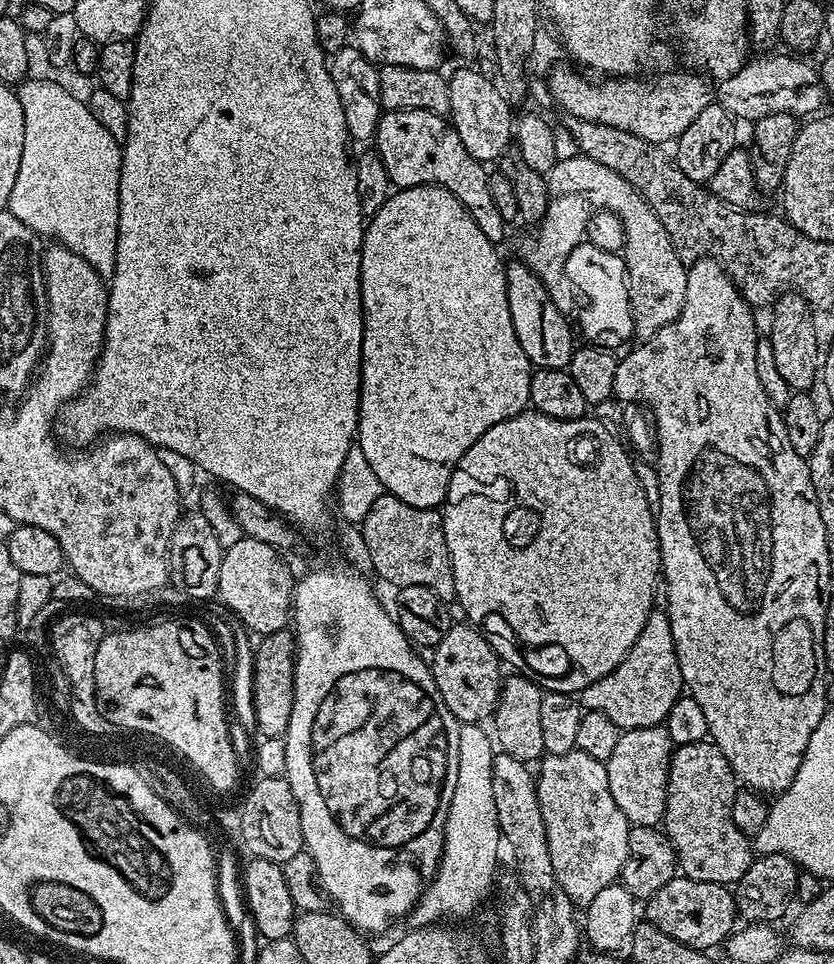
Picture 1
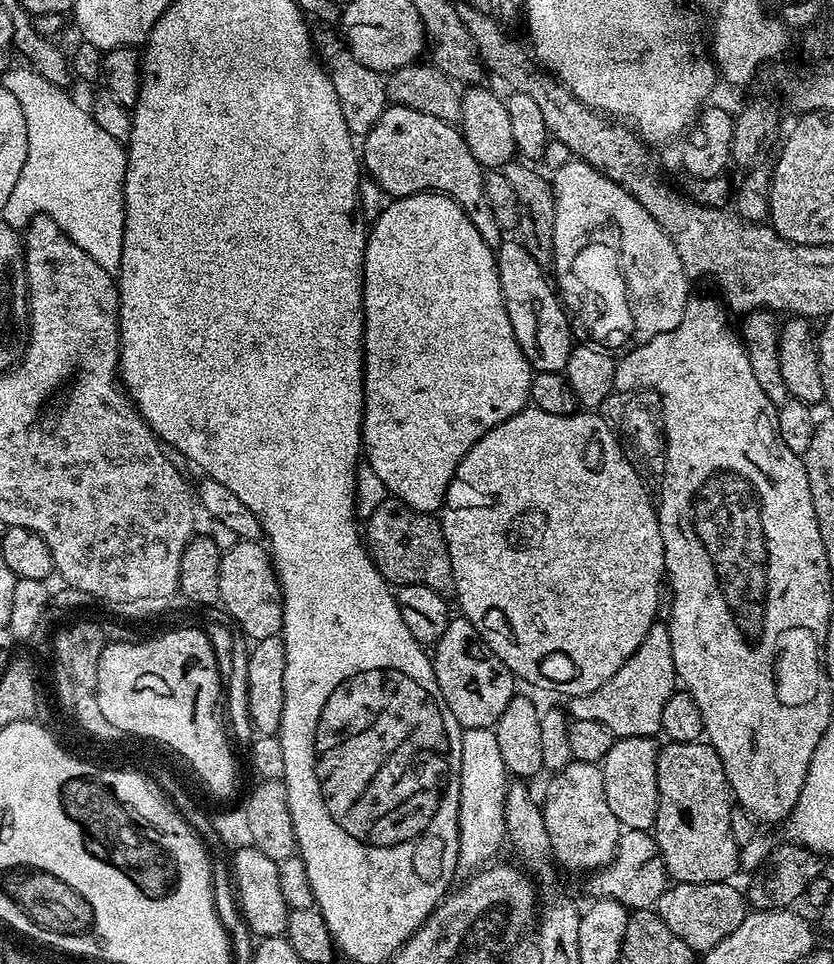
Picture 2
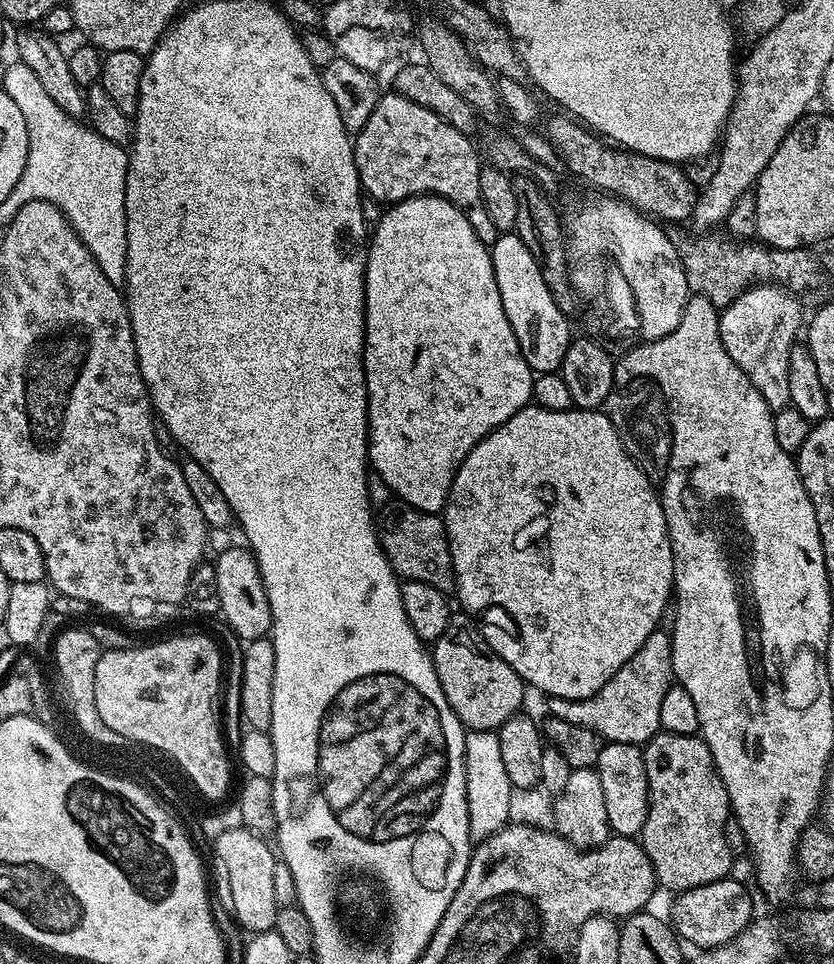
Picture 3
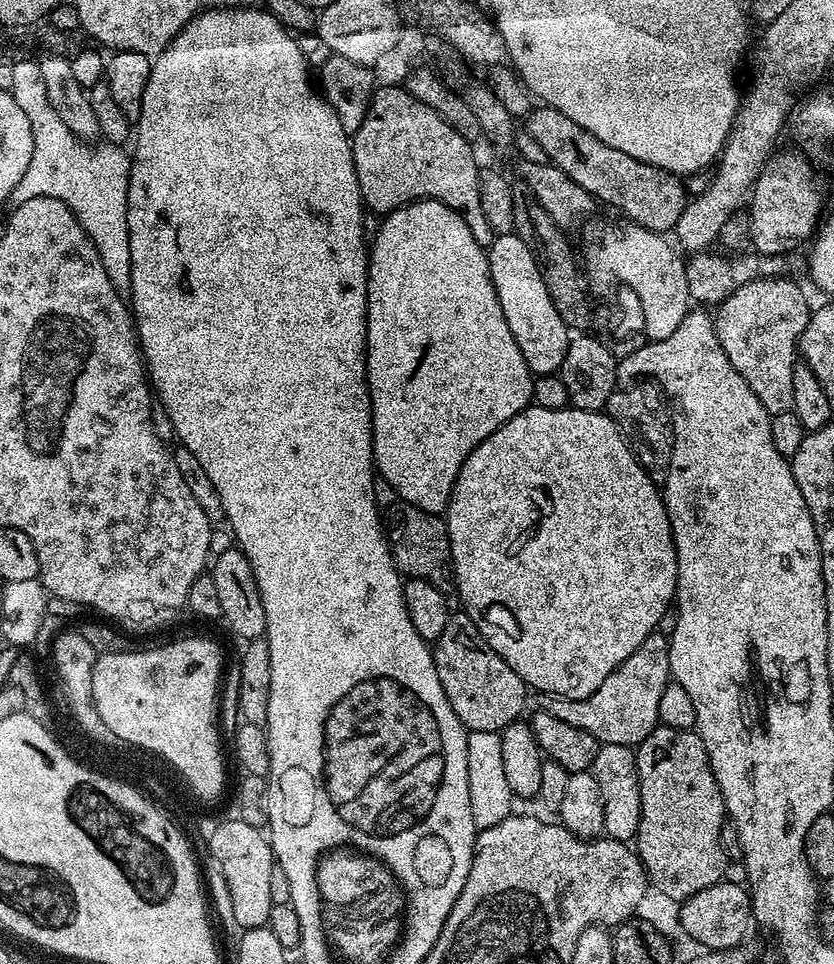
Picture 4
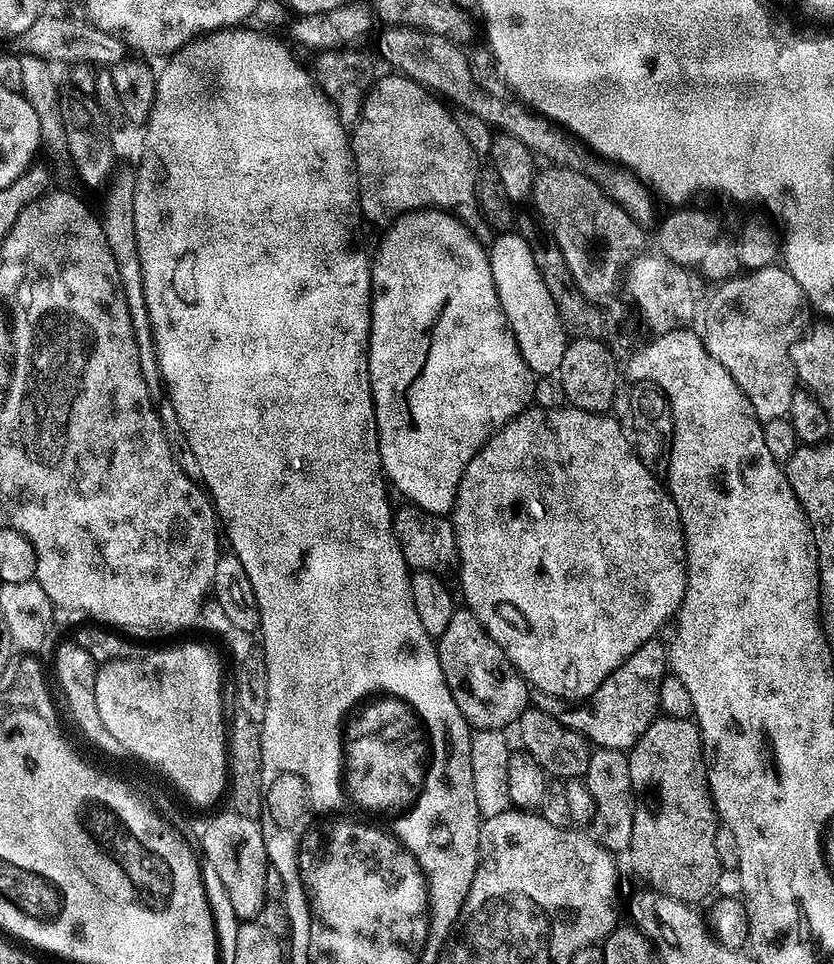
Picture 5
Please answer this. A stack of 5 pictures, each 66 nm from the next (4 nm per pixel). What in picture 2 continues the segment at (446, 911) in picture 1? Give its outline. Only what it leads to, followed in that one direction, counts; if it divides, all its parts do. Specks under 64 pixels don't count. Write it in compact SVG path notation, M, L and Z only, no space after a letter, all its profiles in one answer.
M465 728L462 731L462 770L460 771L460 823L461 869L476 870L487 865L506 840L504 795L509 786L509 770L498 751L498 738L492 728Z

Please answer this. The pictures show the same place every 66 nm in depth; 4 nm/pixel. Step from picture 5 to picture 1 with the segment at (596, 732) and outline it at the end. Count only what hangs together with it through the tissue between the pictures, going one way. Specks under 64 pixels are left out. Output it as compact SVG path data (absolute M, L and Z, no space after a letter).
M654 610L646 618L646 626L642 626L642 634L638 634L638 642L630 646L626 658L622 658L606 678L598 678L598 682L586 686L586 690L578 694L578 699L587 711L606 714L606 718L621 730L655 728L663 725L666 714L670 714L670 706L678 702L684 691L670 618L667 611Z

